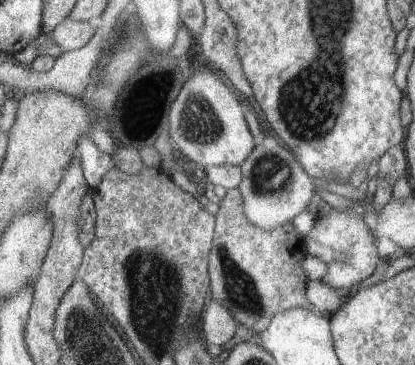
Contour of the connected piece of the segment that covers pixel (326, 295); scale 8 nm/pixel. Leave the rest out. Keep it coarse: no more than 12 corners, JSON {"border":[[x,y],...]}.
{"border":[[388,259],[378,272],[347,290],[335,290],[321,280],[308,280],[307,300],[317,310],[333,315],[361,288],[380,283]]}

